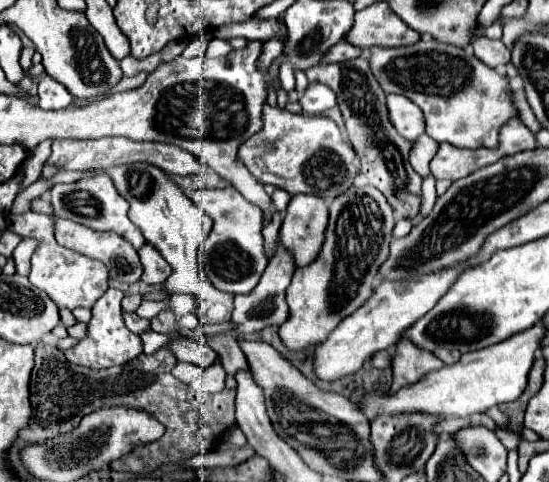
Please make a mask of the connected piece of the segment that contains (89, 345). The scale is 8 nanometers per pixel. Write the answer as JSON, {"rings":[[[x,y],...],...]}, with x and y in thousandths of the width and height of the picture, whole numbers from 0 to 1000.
{"rings":[[[200,595],[197,608],[189,608],[189,616],[182,616],[182,624],[175,624],[175,633],[168,637],[168,660],[160,670],[160,703],[142,707],[142,716],[135,716],[131,724],[120,728],[120,745],[131,749],[135,757],[149,757],[149,761],[164,761],[164,766],[197,766],[208,757],[226,757],[259,732],[259,712],[255,712],[251,695],[244,695],[226,674],[219,633],[211,633],[208,616],[222,620],[226,608]]]}

